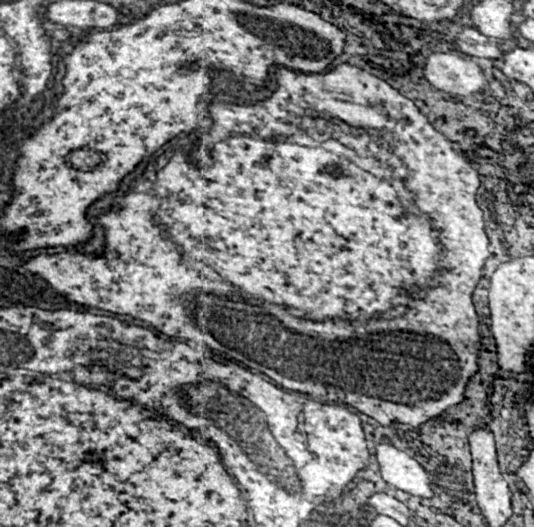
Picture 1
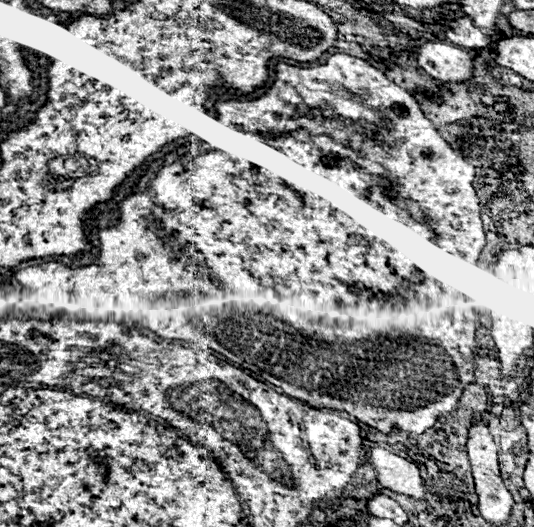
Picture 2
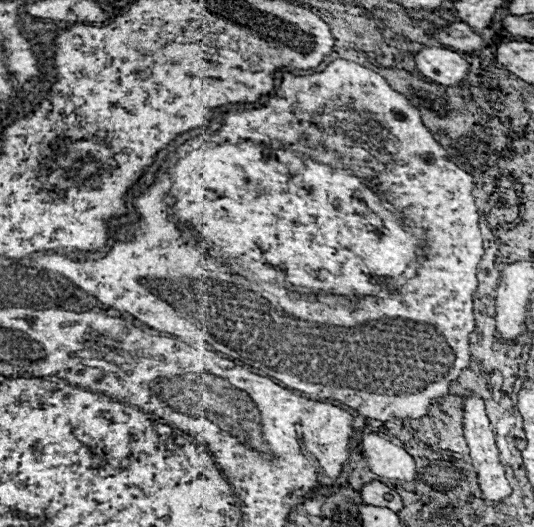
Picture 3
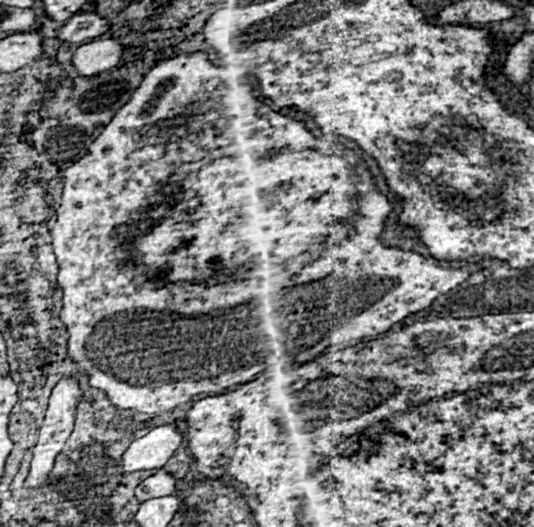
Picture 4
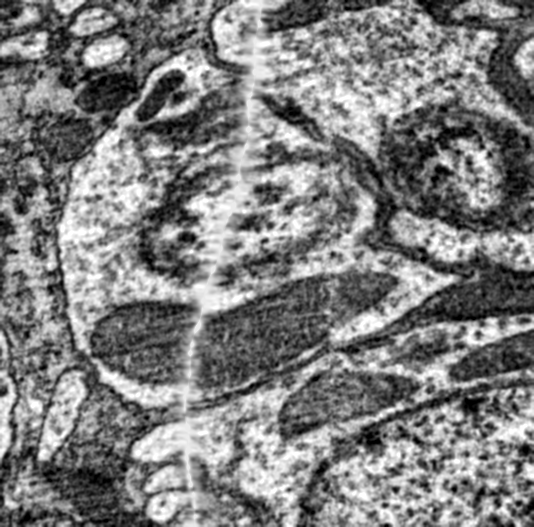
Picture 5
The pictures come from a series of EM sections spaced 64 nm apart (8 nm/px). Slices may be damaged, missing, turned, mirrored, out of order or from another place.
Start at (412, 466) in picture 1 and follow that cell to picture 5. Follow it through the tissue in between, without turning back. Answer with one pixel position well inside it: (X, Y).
(159, 444)

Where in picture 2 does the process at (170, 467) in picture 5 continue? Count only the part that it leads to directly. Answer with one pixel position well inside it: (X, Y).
(383, 507)

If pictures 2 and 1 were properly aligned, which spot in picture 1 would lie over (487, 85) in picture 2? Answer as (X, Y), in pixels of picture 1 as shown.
(489, 93)

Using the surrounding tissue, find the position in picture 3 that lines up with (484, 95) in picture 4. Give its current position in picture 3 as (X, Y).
(50, 90)

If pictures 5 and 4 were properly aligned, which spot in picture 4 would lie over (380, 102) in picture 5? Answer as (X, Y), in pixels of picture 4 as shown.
(382, 101)

